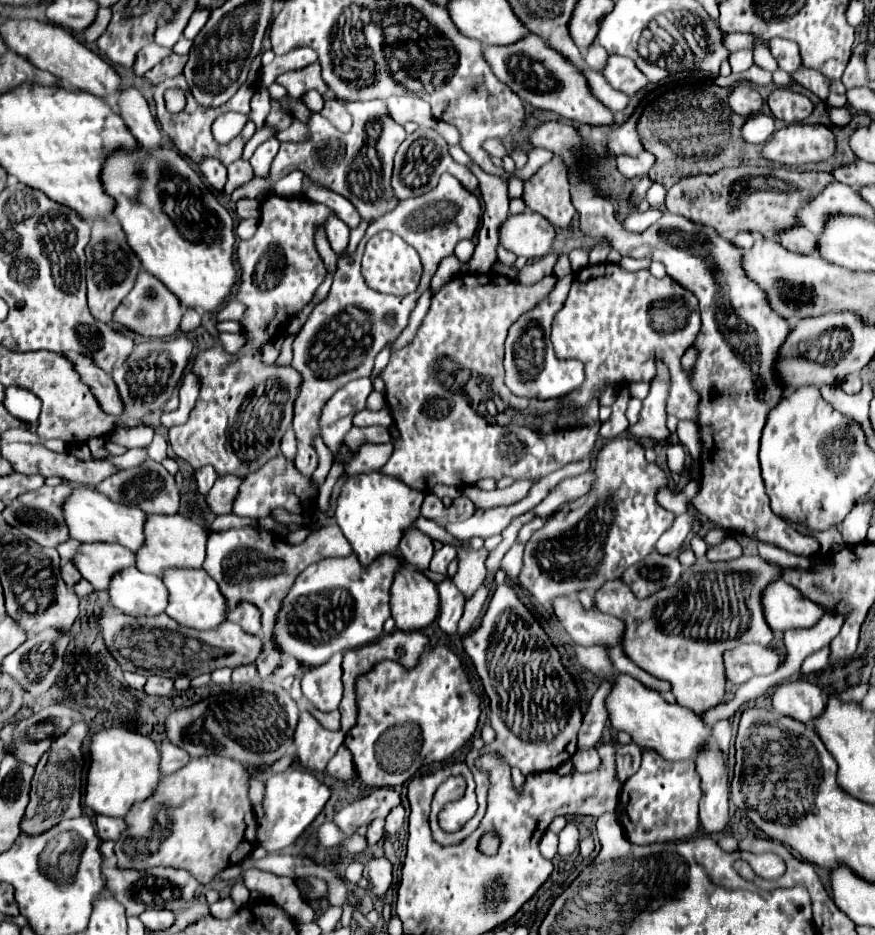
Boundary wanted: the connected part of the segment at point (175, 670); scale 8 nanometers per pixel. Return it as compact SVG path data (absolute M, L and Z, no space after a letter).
M106 605L98 613L96 623L100 627L106 649L120 663L120 667L132 673L140 673L144 677L166 675L170 679L176 679L184 675L194 679L196 675L212 673L218 667L234 669L244 663L254 663L262 647L260 637L244 633L238 625L230 621L222 621L214 629L196 631L178 625L166 613L152 617L132 617Z

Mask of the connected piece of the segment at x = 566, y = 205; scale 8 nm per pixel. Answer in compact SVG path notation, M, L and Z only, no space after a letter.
M554 157L542 169L524 181L522 201L528 209L544 215L556 227L568 227L576 215L574 205L570 203L566 167L560 157Z

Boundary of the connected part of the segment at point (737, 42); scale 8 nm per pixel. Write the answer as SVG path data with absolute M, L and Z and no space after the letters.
M728 33L724 37L724 44L729 52L740 49L754 49L756 37L747 33Z

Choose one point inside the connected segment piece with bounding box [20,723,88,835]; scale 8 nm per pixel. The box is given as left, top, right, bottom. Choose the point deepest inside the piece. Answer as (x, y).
(55, 793)

